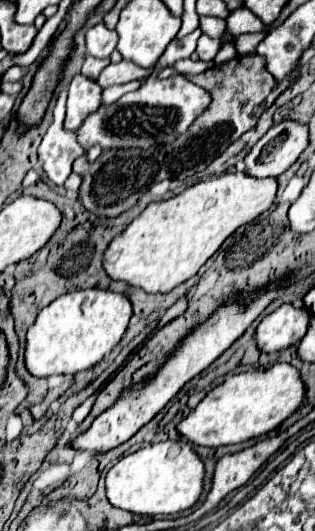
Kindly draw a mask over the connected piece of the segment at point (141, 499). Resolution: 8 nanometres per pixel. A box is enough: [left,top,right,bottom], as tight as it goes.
[106,441,204,515]

